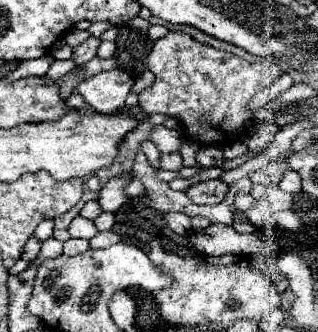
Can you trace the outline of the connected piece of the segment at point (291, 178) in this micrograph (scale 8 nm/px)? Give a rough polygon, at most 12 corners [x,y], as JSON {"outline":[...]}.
{"outline":[[284,172],[282,190],[300,194],[300,176]]}

